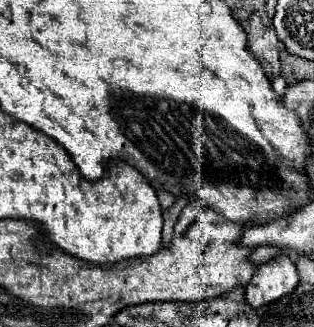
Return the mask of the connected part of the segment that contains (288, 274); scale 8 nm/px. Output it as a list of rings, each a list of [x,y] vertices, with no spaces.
[[[274,257],[268,263],[262,263],[250,283],[246,285],[246,301],[252,307],[268,305],[298,287],[296,265],[290,257]]]

